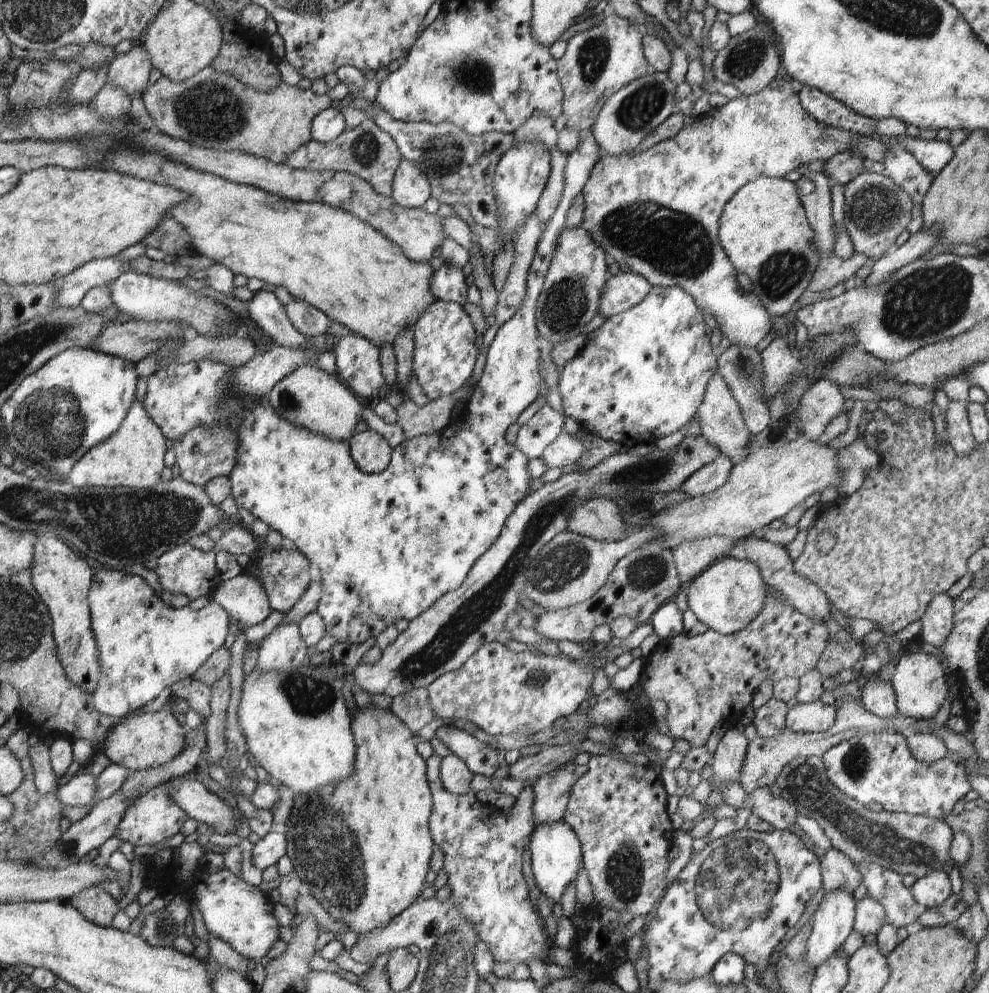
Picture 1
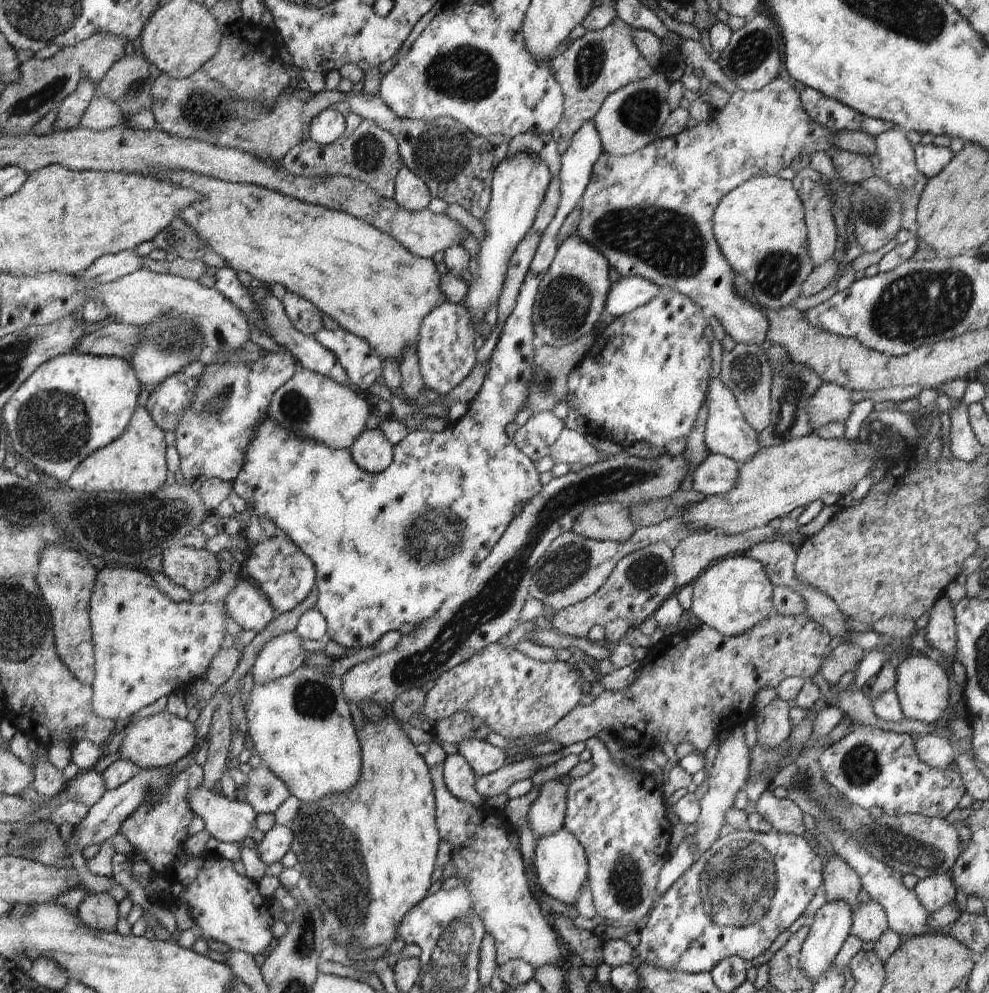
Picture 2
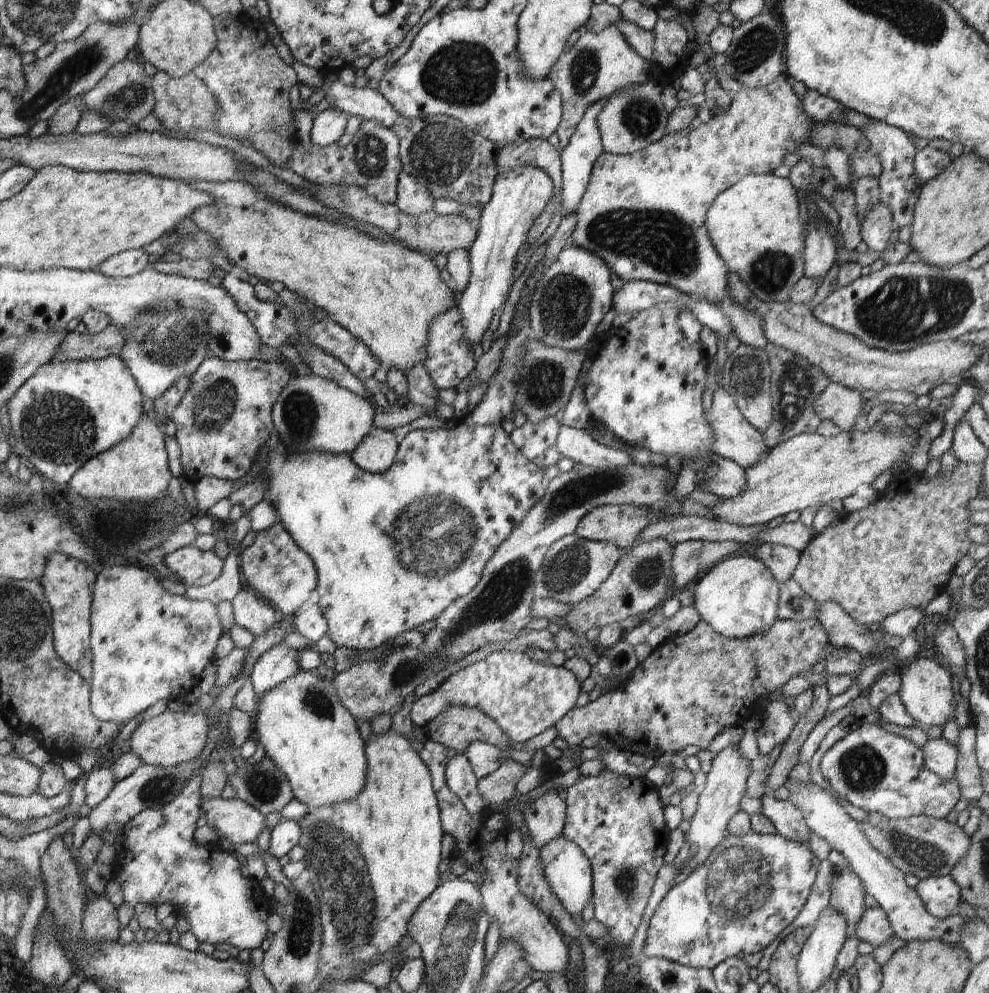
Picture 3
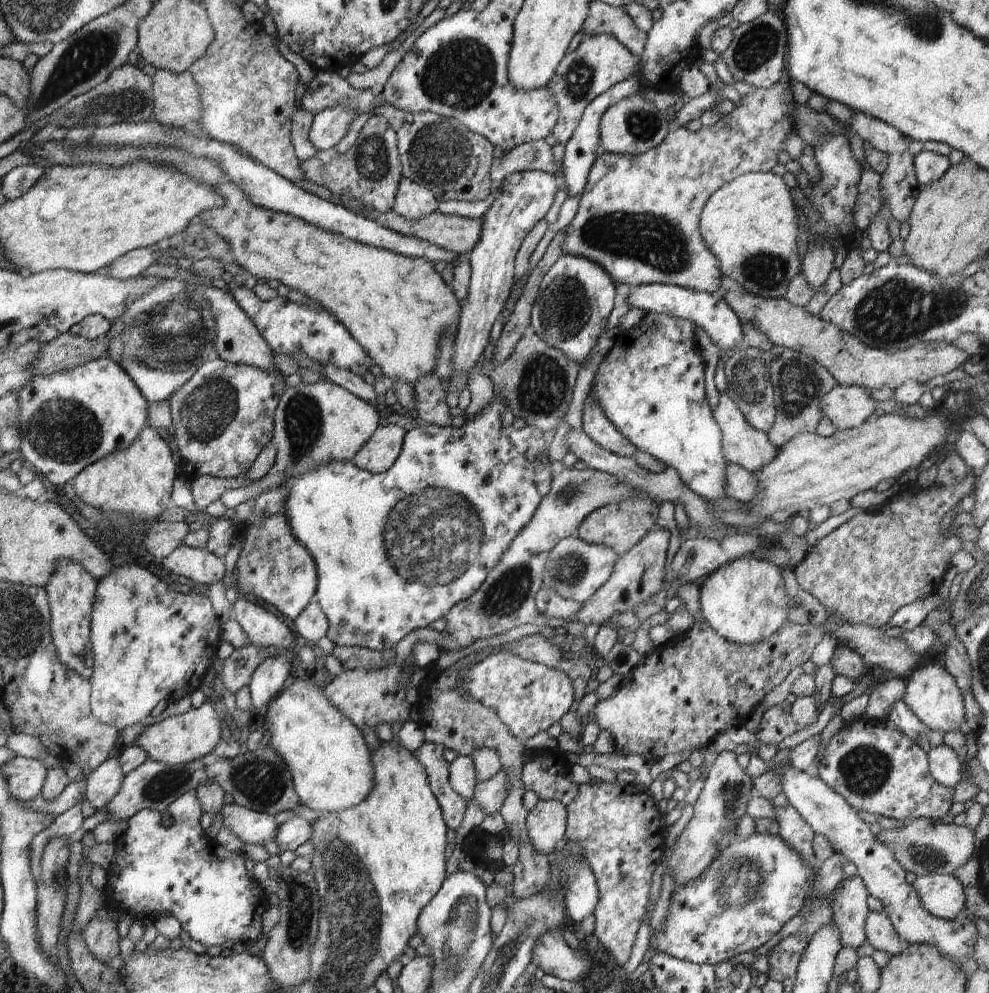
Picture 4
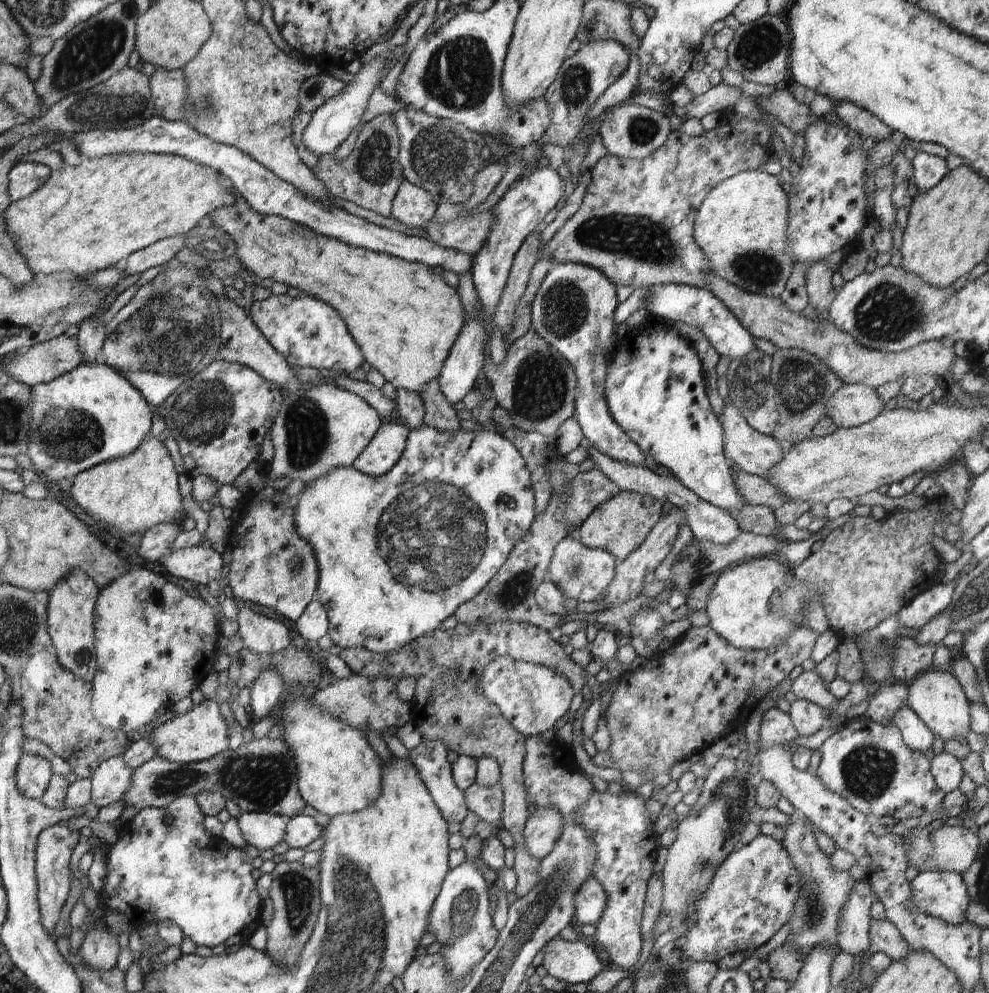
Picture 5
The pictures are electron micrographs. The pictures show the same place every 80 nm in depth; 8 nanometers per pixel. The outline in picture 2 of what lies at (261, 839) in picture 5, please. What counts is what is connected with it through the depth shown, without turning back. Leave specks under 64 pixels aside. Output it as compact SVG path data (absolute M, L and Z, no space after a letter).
M202 784L187 794L187 803L218 841L250 842L257 812L246 801L216 794Z

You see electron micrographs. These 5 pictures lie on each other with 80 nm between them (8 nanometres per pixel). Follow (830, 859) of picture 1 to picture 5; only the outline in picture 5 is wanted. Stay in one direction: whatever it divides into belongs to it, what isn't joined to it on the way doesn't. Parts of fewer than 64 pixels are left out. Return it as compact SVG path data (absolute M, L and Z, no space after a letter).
M866 880L856 881L838 915L837 946L853 957L870 946L871 904L878 900Z

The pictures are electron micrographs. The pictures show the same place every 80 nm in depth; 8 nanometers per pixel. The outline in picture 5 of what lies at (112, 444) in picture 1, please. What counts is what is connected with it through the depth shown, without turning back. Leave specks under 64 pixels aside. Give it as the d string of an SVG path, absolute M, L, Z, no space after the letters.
M150 434L128 456L98 463L78 473L72 482L72 498L90 516L104 520L104 524L126 535L146 532L154 525L180 522L185 518L178 476L168 449Z

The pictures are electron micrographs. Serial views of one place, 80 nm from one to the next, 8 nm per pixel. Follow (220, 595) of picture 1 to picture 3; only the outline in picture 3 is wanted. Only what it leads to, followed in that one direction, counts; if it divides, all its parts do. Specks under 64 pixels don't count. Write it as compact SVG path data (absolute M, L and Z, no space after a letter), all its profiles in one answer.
M248 588L240 589L240 592L231 600L236 625L251 632L255 638L263 635L278 622L277 610L264 604L260 596L251 592Z

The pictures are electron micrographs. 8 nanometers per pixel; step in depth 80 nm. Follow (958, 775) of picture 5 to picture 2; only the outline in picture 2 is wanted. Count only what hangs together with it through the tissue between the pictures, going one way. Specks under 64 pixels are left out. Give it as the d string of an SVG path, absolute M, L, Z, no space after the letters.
M912 733L914 746L918 758L924 764L935 769L943 769L952 766L956 758L955 746L946 738L939 737L935 733Z

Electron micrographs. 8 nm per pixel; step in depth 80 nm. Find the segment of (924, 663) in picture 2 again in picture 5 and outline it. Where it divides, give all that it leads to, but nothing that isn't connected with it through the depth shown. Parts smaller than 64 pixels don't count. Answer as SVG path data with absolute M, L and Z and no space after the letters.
M933 667L916 675L909 684L907 706L922 719L936 737L941 737L944 742L952 738L958 739L959 736L966 738L970 732L970 702L958 679L948 669Z

